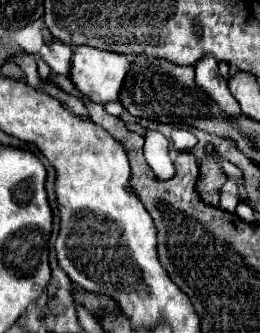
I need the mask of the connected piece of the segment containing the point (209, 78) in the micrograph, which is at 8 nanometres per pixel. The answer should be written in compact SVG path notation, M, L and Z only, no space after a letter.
M205 56L195 64L195 84L209 94L209 98L217 104L217 108L225 114L225 118L237 120L243 116L237 100L231 96L227 88L227 80L219 76L217 62L213 56Z

